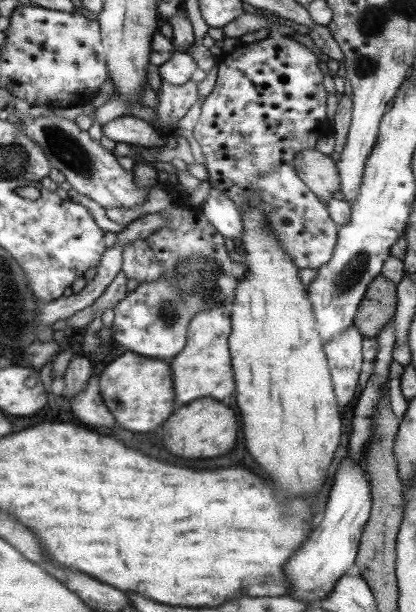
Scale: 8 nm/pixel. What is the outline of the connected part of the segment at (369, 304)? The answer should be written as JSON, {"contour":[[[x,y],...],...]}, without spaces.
{"contour":[[[380,275],[371,282],[366,296],[358,308],[354,326],[364,337],[376,338],[396,314],[398,306],[397,286]]]}

